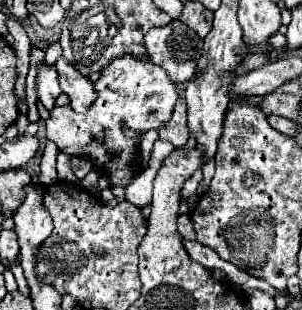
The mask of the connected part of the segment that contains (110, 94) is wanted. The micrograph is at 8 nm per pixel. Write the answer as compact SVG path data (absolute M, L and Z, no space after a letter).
M124 54L100 70L94 88L98 96L84 112L76 112L70 104L56 106L50 112L50 120L46 120L46 138L56 142L66 154L92 160L92 164L110 178L110 186L126 186L138 174L140 138L126 138L122 134L122 122L138 134L166 124L176 104L176 86L154 62Z

